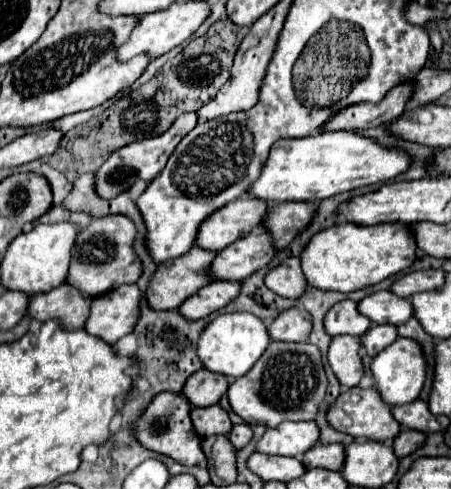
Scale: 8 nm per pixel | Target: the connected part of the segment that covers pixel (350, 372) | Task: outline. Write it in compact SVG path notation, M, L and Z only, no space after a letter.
M335 336L329 346L329 364L339 378L341 386L357 386L365 374L361 360L361 338L359 336Z

